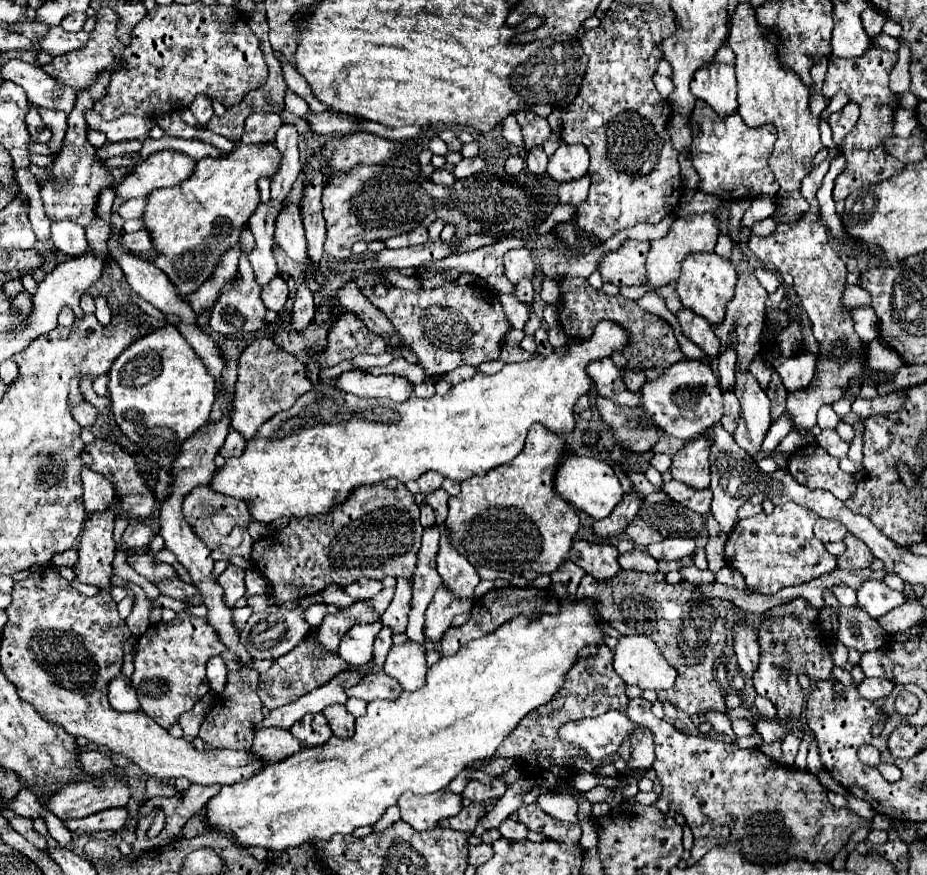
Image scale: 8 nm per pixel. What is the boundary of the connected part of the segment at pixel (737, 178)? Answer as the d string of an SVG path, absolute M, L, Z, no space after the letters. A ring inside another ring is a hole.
M696 101L696 107L690 117L692 129L692 163L700 177L698 189L708 195L716 195L724 201L736 201L742 197L774 197L778 193L776 179L768 167L768 157L772 153L776 141L776 129L772 125L764 125L758 129L746 127L738 113L728 117L720 117L710 105L704 101Z

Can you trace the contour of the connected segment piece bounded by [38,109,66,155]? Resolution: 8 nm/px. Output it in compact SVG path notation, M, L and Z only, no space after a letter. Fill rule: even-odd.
M38 109L46 127L52 131L52 139L48 141L48 149L52 155L56 155L62 147L64 135L66 135L66 115L60 111L48 111L48 109Z

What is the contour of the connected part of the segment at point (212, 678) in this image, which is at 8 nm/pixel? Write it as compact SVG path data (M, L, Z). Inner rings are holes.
M212 657L208 661L208 681L210 681L210 689L214 693L220 693L226 687L226 677L228 677L226 661L222 657Z

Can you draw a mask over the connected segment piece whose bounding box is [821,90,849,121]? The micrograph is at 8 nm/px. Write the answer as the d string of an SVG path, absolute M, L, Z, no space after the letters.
M839 90L831 99L829 106L822 112L822 119L828 120L831 113L835 113L842 109L849 102L849 97L844 90Z

